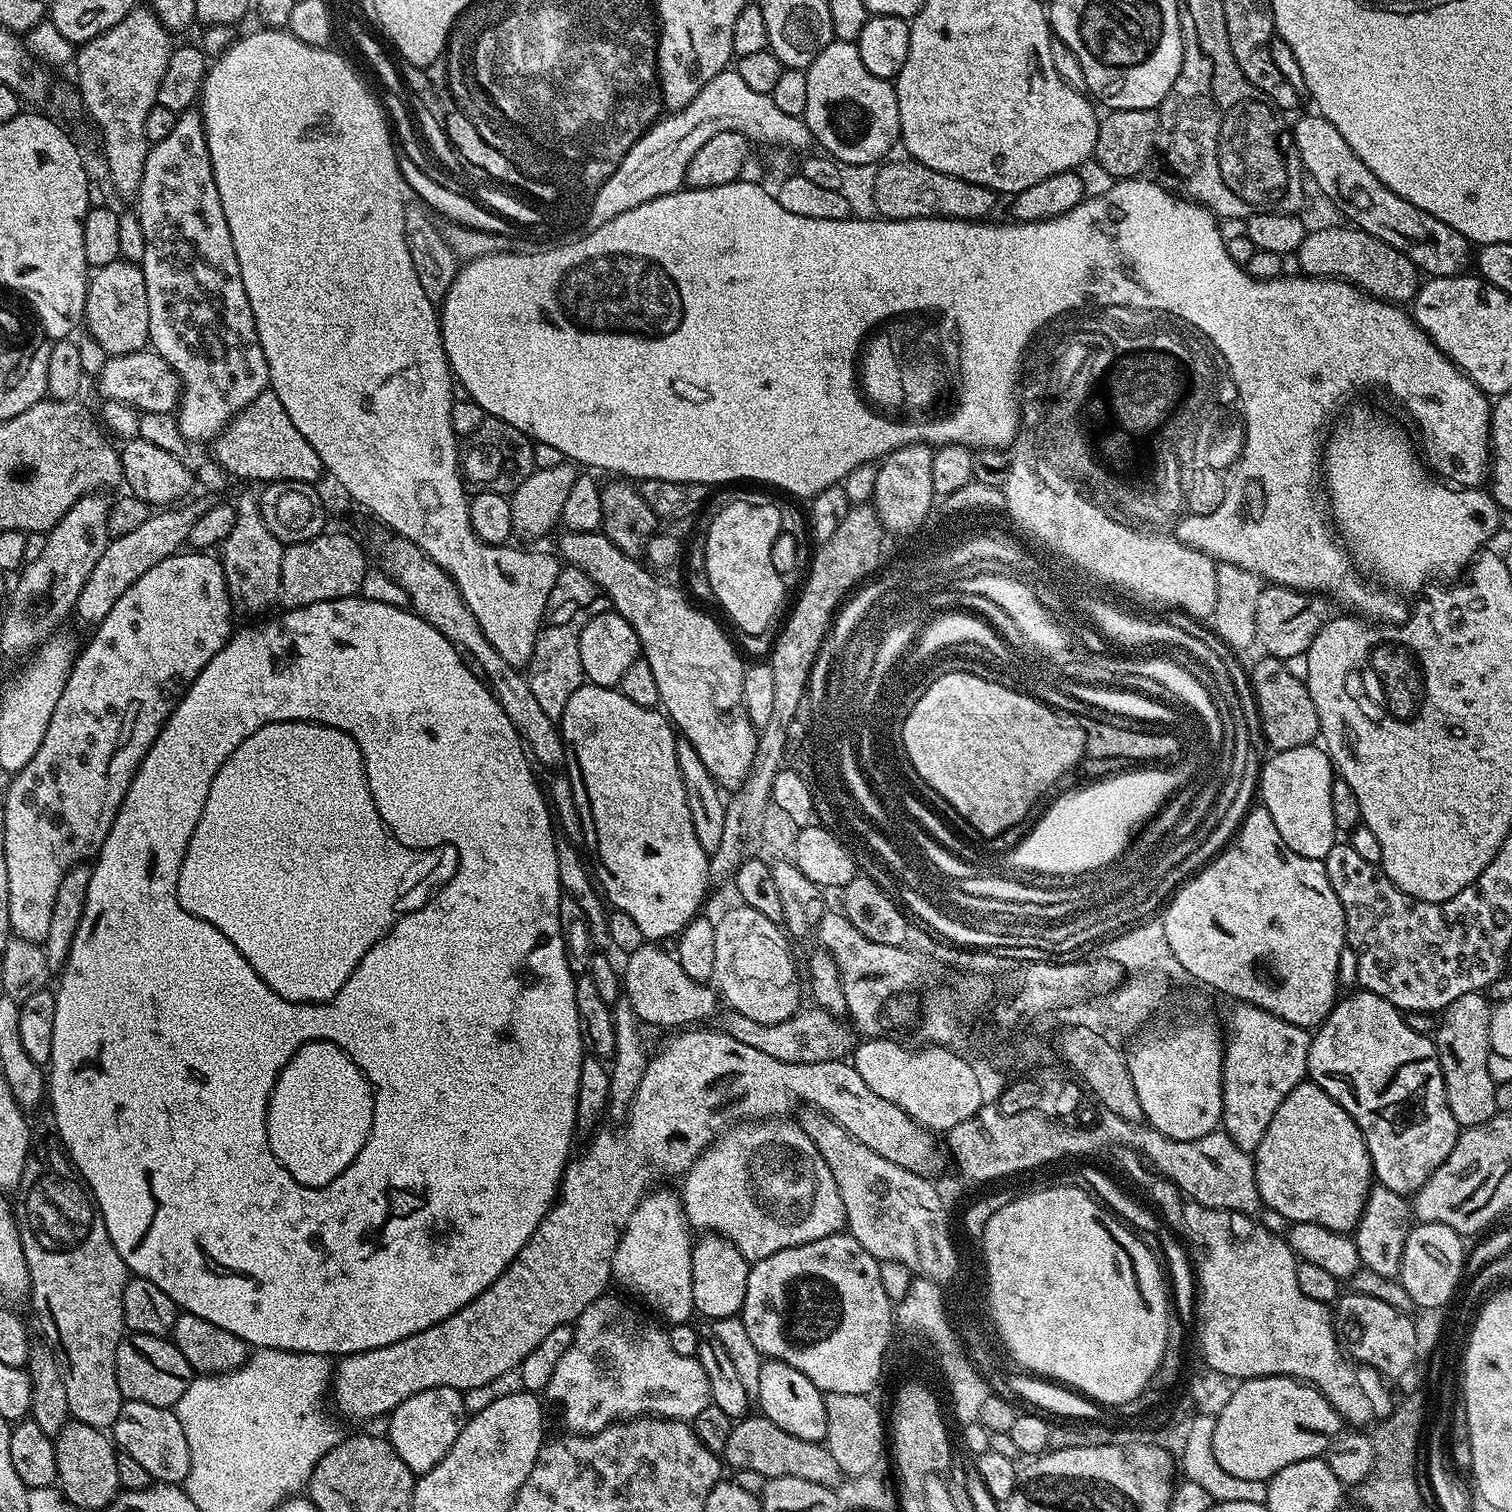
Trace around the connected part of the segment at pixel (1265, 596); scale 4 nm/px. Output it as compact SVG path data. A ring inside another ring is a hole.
M1280 584L1261 587L1256 615L1256 639L1259 647L1264 647L1263 651L1267 655L1276 656L1285 662L1291 656L1305 655L1318 630L1322 630L1322 626L1330 619L1327 603L1329 601L1323 595L1283 588Z

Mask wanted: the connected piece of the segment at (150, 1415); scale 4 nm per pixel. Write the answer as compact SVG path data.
M124 1400L118 1410L118 1418L110 1429L111 1439L120 1452L130 1454L161 1484L183 1485L190 1470L190 1446L186 1446L186 1434L182 1434L182 1422L178 1422L172 1408L150 1406L150 1402Z

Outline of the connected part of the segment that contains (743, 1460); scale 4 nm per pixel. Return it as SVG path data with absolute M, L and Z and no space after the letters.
M749 1414L742 1420L737 1420L730 1430L730 1438L726 1442L726 1450L722 1460L732 1470L758 1470L765 1478L773 1476L789 1476L790 1478L806 1478L806 1482L818 1482L831 1488L839 1485L842 1475L839 1464L834 1460L834 1454L823 1444L802 1442L802 1438L794 1438L794 1434L786 1434L774 1426L762 1414Z

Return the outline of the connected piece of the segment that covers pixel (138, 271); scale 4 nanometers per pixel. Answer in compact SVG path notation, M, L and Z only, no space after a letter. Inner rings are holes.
M121 258L110 262L110 266L95 269L88 281L83 323L87 335L94 337L109 356L145 351L150 344L150 306L146 302L143 267Z

